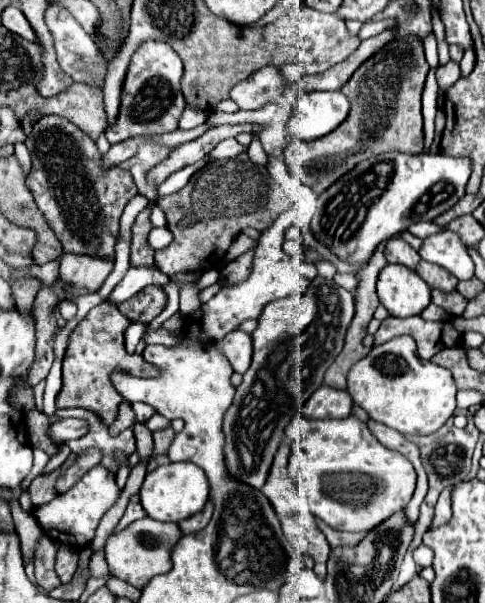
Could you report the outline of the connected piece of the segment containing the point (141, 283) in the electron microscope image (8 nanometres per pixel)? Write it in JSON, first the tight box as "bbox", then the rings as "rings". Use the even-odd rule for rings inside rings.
{"bbox":[109,265,169,305],"rings":[[[159,265],[129,267],[123,281],[113,289],[113,293],[109,297],[109,303],[119,305],[119,303],[127,301],[129,297],[137,295],[141,289],[145,289],[149,285],[167,285],[167,283],[169,283],[169,277],[159,269]]]}

